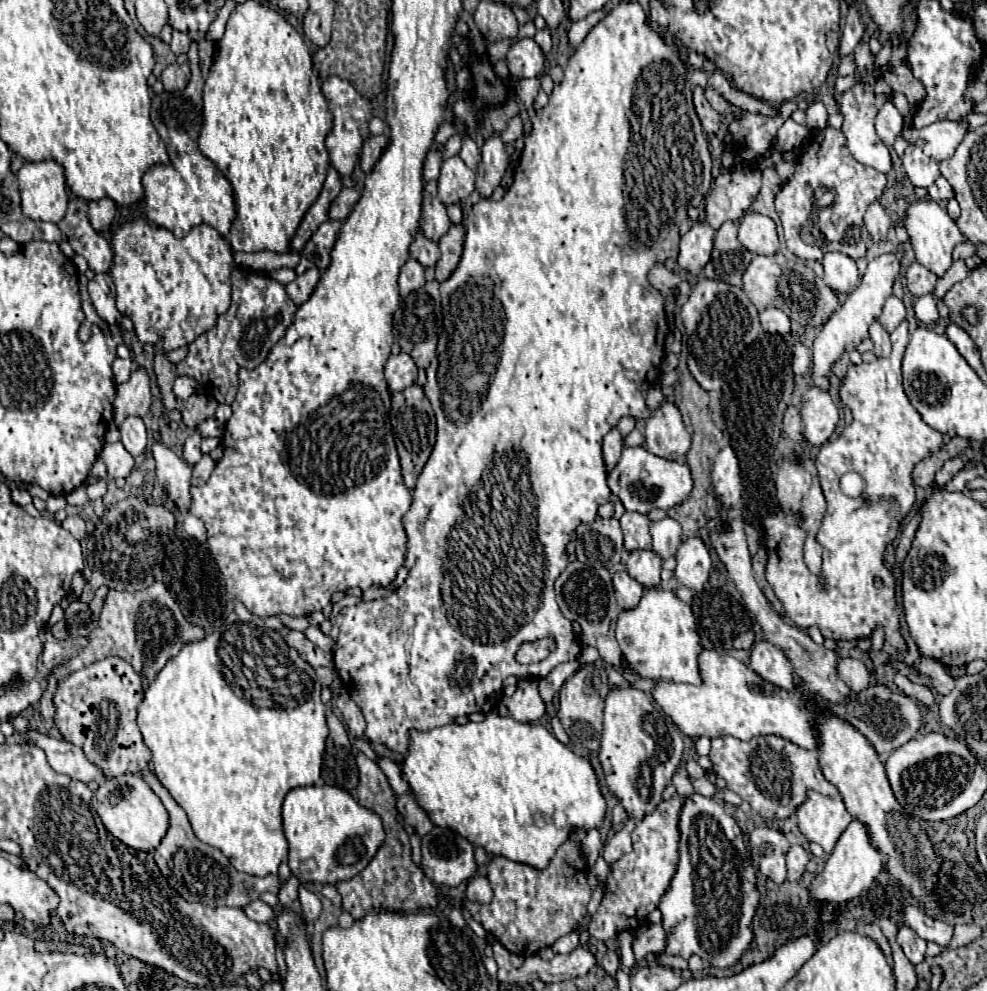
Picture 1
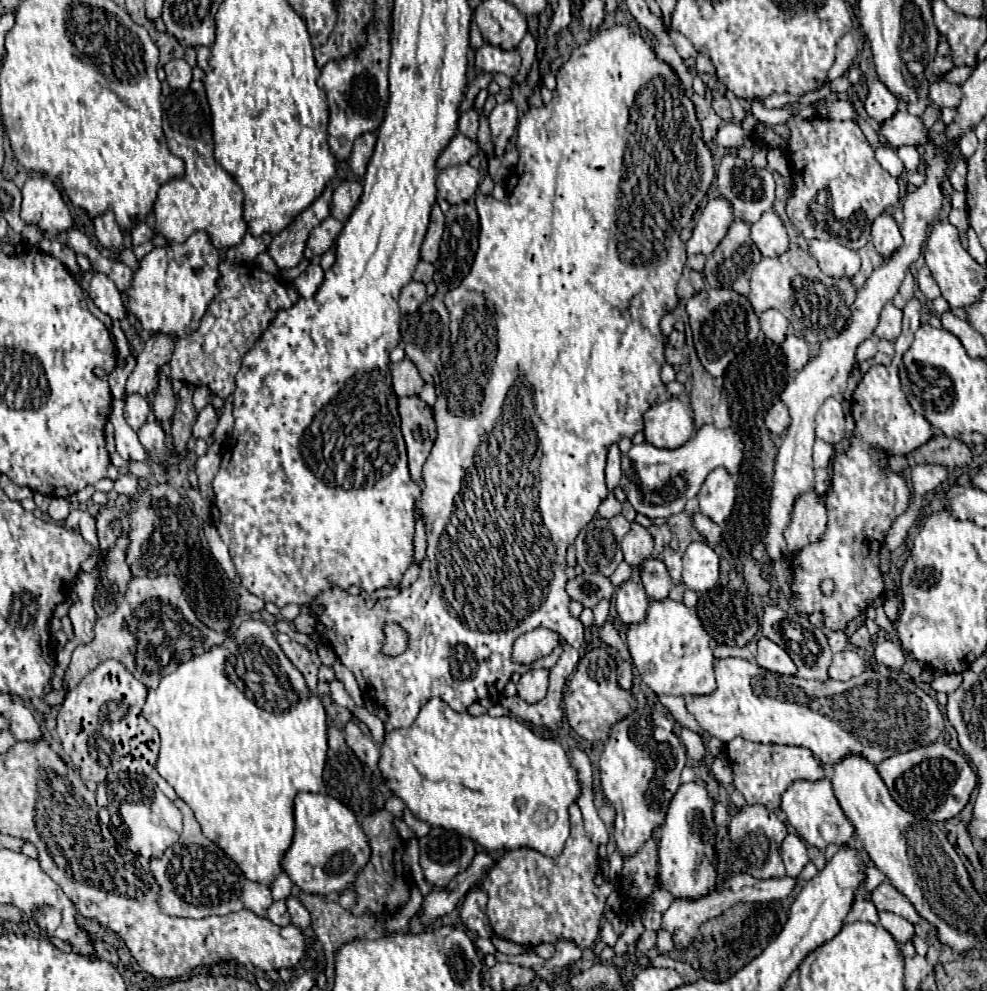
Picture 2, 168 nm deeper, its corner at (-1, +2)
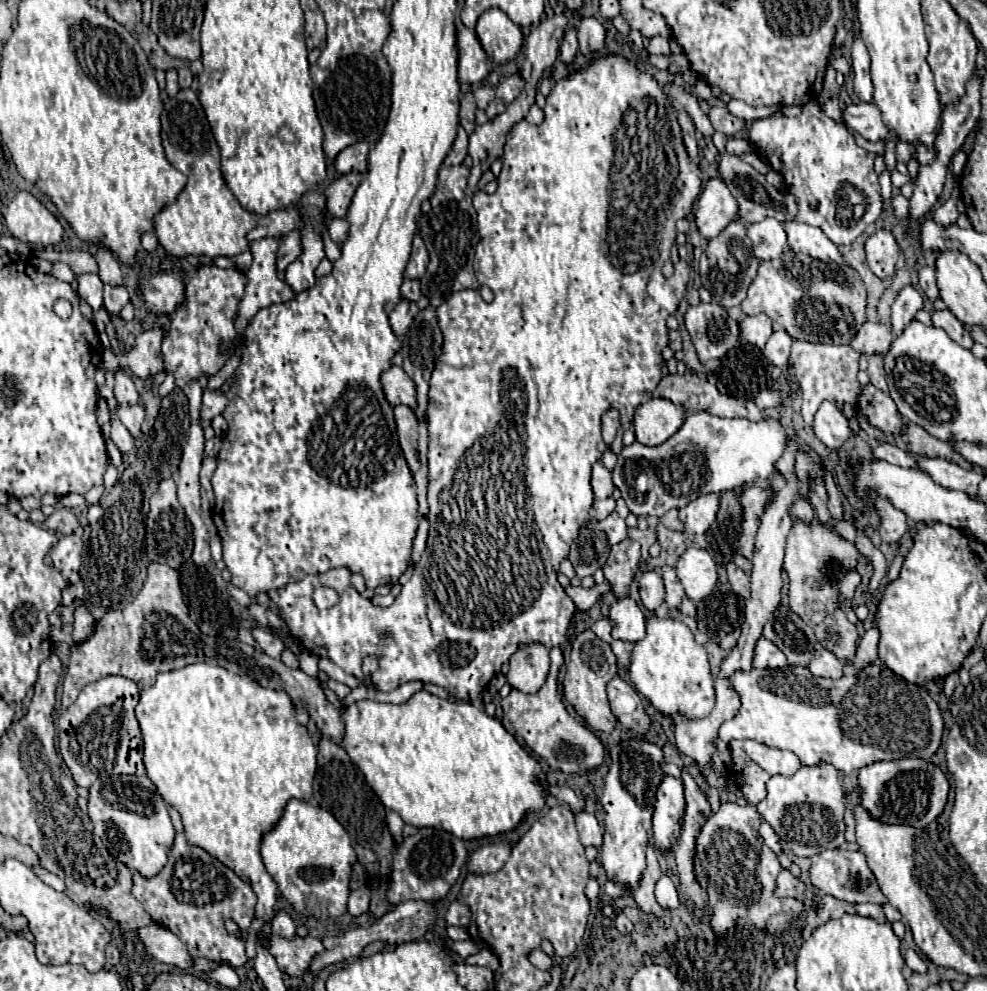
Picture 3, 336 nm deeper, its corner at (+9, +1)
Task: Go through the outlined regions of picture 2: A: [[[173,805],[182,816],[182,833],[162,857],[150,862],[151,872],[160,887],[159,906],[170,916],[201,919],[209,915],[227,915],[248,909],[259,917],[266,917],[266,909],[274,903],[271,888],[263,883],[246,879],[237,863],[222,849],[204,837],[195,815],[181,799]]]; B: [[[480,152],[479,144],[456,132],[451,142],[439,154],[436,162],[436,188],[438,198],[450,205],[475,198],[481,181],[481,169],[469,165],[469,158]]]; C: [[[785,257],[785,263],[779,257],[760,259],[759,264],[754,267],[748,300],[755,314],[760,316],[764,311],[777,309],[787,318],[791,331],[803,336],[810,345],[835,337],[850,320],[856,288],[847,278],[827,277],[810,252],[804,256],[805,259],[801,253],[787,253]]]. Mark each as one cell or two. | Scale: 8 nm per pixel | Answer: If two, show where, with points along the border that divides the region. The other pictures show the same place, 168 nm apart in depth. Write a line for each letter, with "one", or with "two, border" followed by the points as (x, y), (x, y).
A: one
B: two, border (468, 162), (448, 165), (437, 171)
C: one

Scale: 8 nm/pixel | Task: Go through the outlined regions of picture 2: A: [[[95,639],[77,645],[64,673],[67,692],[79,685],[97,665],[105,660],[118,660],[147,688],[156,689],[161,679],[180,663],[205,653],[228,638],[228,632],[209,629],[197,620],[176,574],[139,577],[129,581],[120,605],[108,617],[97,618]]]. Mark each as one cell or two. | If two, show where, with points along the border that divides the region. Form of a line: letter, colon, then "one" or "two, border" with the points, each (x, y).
A: one

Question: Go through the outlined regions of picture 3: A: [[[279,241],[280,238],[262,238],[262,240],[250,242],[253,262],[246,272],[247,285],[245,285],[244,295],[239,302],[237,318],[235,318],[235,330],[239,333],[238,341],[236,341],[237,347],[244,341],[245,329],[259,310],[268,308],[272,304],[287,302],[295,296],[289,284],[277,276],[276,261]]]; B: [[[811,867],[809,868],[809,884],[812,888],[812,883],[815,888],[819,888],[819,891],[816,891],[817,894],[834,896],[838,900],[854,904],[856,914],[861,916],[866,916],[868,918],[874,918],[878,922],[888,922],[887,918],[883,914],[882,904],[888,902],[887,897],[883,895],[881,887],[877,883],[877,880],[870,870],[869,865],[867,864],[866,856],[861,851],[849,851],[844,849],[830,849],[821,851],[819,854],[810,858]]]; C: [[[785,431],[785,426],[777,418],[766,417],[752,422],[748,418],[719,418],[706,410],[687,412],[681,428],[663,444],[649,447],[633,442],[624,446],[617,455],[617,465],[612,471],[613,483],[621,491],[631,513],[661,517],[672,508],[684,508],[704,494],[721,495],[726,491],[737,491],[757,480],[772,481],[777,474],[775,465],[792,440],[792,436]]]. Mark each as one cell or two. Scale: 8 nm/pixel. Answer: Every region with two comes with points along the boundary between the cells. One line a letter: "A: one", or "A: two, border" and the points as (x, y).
A: one
B: two, border (854, 904), (858, 902), (873, 902), (881, 905)
C: one

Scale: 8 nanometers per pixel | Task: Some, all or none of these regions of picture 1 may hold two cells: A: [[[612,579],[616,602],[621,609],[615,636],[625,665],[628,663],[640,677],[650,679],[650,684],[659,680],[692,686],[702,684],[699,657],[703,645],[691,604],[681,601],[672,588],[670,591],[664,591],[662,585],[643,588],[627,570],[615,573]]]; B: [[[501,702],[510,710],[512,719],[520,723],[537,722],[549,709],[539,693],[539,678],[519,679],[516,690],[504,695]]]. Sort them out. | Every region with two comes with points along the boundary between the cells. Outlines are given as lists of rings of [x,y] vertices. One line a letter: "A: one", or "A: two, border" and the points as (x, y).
A: two, border (646, 589), (636, 606), (621, 610)
B: one

